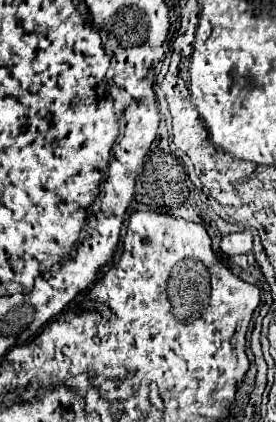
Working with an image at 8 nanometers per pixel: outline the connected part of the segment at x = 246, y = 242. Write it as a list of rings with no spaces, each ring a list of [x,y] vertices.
[[[238,231],[238,233],[226,235],[226,237],[222,237],[220,247],[226,255],[244,255],[244,253],[252,251],[252,233]]]

